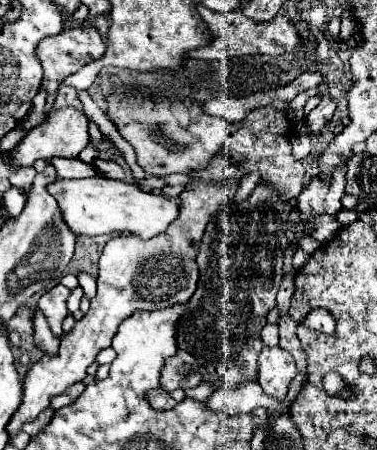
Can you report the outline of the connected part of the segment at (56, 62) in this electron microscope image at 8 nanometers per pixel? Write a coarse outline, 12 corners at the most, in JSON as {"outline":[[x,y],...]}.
{"outline":[[95,27],[65,29],[37,47],[43,79],[63,81],[101,59]]}

